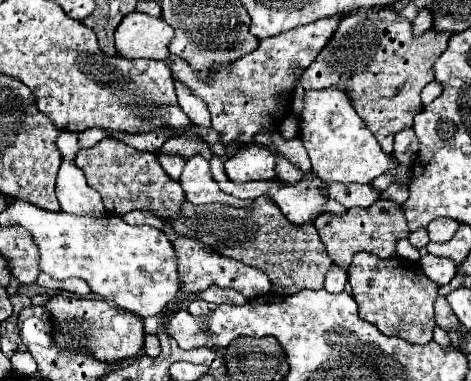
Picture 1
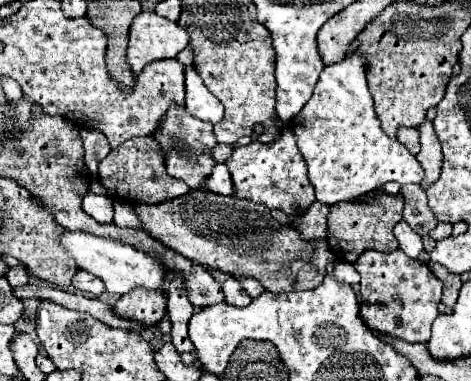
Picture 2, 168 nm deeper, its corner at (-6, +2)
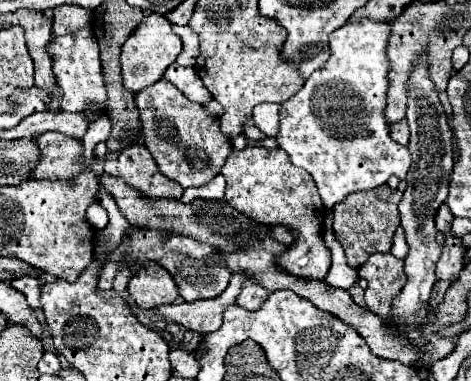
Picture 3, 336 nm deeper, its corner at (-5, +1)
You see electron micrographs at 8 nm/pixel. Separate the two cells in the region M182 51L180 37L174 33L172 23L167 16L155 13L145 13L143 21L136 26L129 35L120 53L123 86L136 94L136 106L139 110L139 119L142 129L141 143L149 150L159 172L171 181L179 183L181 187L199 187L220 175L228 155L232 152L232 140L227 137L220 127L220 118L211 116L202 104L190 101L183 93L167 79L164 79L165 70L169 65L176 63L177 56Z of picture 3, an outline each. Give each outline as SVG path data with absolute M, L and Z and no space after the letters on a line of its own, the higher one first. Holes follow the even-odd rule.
M145 13L143 21L140 21L140 25L129 35L120 53L123 86L136 94L154 85L164 78L167 67L176 63L181 51L181 39L174 33L167 16Z
M160 79L154 85L136 93L136 106L142 129L141 143L149 150L159 172L171 181L179 183L181 187L199 187L220 175L228 155L232 152L232 140L227 137L220 127L220 118L211 116L202 104L190 101L183 93L167 79Z

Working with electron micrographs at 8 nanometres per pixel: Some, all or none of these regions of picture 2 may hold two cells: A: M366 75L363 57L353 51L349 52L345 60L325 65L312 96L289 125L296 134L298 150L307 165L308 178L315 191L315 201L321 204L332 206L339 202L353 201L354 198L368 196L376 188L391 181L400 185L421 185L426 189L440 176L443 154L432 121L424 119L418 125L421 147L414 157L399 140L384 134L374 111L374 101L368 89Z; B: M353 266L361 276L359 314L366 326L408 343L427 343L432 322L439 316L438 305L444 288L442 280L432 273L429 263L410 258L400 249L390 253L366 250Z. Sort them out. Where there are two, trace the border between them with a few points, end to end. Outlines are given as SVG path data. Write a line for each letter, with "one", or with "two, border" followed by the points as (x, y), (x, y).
A: two, border (416, 157), (424, 170), (421, 185)
B: one

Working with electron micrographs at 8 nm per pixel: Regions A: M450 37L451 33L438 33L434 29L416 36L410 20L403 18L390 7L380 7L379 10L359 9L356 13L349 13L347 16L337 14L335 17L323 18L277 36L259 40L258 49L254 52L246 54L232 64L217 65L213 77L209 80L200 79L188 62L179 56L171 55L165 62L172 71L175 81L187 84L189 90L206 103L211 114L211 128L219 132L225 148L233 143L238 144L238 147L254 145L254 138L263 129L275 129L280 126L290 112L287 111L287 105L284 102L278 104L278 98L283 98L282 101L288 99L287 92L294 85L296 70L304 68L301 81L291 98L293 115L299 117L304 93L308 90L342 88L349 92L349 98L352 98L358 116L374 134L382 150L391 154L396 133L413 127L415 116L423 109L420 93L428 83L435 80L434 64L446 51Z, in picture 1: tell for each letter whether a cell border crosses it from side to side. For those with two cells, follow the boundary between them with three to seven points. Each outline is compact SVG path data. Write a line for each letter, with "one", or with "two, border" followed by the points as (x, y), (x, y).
A: two, border (346, 16), (338, 23), (333, 35), (325, 46), (304, 68)

